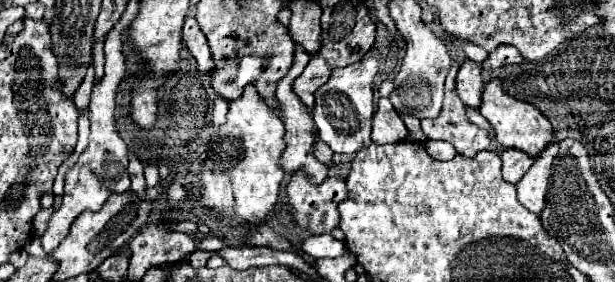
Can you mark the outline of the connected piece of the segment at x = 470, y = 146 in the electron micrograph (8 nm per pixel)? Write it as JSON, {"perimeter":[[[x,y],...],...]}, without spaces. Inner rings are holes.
{"perimeter":[[[452,56],[452,68],[446,78],[446,96],[438,118],[422,120],[422,130],[430,140],[446,140],[450,142],[458,154],[476,156],[480,150],[486,150],[492,144],[492,136],[480,126],[472,124],[466,118],[464,104],[456,94],[456,74],[458,74],[460,58]]]}

